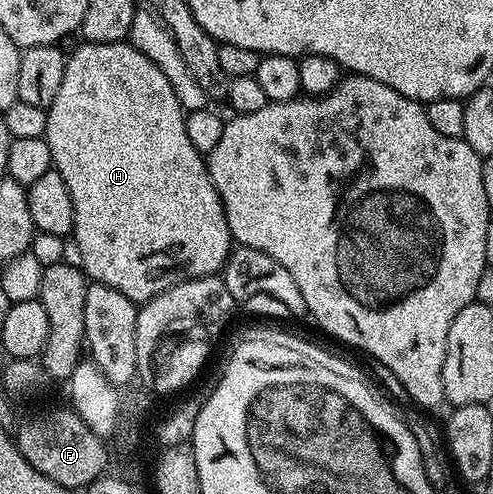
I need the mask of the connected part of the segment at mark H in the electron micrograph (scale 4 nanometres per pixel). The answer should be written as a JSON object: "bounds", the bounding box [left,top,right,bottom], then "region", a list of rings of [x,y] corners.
{"bounds":[44,41,234,304],"region":[[[126,41],[123,43],[87,43],[82,42],[81,48],[74,55],[70,54],[67,58],[67,69],[63,73],[63,85],[59,89],[55,101],[47,108],[47,129],[45,130],[44,139],[47,145],[51,145],[51,157],[53,158],[53,166],[56,171],[61,174],[63,181],[67,181],[67,193],[71,193],[71,205],[73,206],[73,233],[71,243],[77,246],[76,258],[79,260],[79,266],[86,276],[94,283],[102,283],[111,289],[115,289],[119,293],[123,293],[123,297],[127,297],[135,304],[143,304],[149,299],[154,299],[159,293],[163,293],[167,288],[172,287],[174,283],[180,283],[183,279],[201,279],[205,275],[217,275],[224,268],[225,263],[229,259],[229,253],[234,246],[233,235],[229,232],[227,225],[227,217],[223,209],[223,201],[219,197],[219,193],[215,189],[215,185],[209,176],[209,164],[206,156],[201,155],[195,149],[195,145],[191,145],[190,139],[187,137],[187,125],[185,124],[186,112],[181,108],[179,97],[175,97],[175,89],[171,89],[171,81],[167,81],[167,76],[159,70],[159,65],[155,65],[155,61],[147,61],[147,57],[143,57],[143,53],[139,53],[139,49],[135,49],[132,43]]]}

